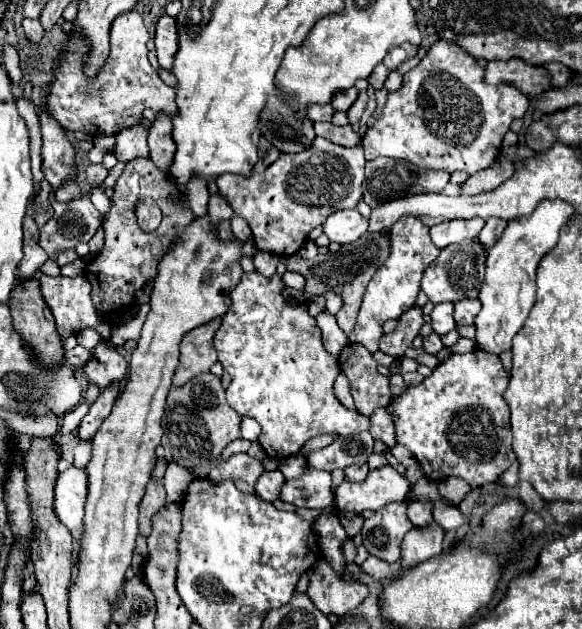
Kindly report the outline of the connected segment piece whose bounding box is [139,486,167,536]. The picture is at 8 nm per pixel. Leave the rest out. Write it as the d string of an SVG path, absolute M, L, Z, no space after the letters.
M147 486L145 496L139 504L139 532L143 536L149 536L151 532L151 516L165 504L165 490L163 486Z

